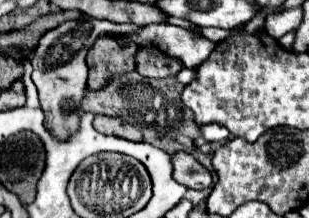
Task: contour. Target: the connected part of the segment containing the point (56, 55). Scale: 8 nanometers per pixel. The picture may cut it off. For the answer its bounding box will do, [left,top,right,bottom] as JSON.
[31,20,143,138]

